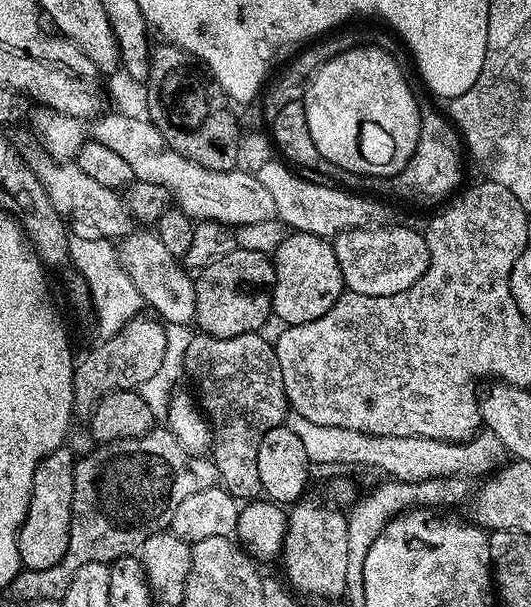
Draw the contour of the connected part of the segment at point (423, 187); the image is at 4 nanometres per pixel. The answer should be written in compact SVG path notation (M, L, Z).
M423 99L419 103L420 134L416 142L416 150L404 168L400 169L395 176L370 179L364 176L357 176L355 172L349 172L342 168L342 177L338 179L337 183L341 187L353 190L358 194L367 192L377 194L379 197L395 196L398 200L411 200L414 204L439 203L438 205L441 205L443 202L449 201L464 184L464 181L462 181L464 141L459 129L445 115L442 117L434 109L435 101L433 99L430 100Z

